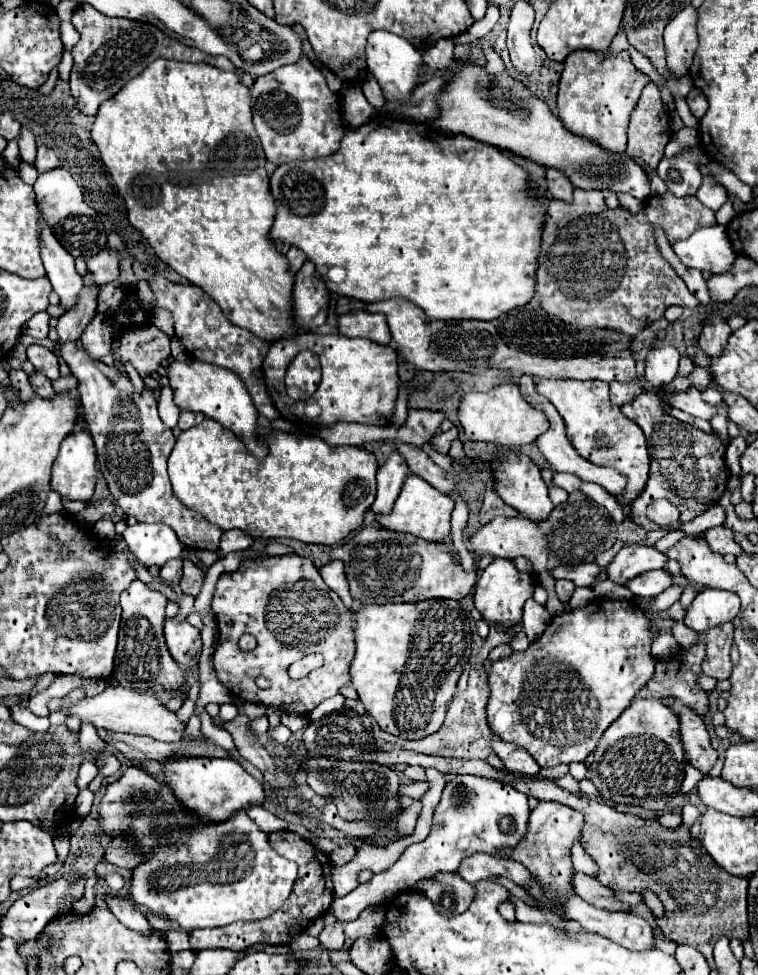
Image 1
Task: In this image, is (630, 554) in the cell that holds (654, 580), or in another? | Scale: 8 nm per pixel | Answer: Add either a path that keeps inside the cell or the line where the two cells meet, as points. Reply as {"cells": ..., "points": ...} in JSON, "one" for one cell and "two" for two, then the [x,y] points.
{"cells":"two","points":[[624,585],[626,582],[633,580],[637,575],[642,575],[643,573],[647,573],[647,571],[664,569]]}

